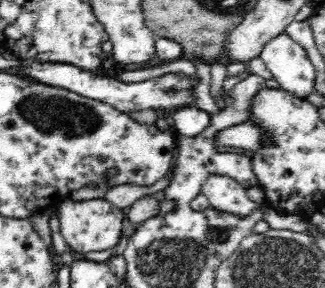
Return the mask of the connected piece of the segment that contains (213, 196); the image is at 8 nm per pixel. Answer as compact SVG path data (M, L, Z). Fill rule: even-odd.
M210 174L200 192L206 196L211 207L239 217L249 216L261 206L247 196L246 187L227 175Z

